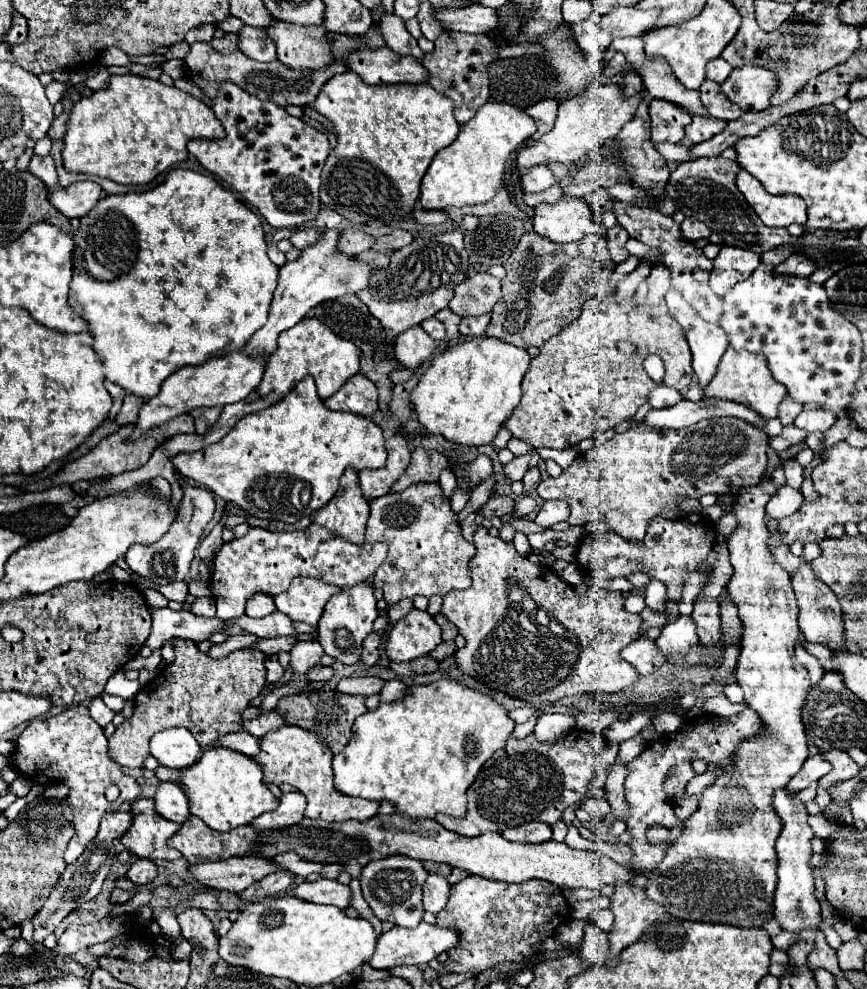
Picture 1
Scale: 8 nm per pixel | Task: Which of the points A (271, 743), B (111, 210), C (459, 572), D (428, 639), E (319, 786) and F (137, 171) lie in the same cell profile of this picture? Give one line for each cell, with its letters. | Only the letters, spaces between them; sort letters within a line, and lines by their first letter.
A E
B
C
D
F

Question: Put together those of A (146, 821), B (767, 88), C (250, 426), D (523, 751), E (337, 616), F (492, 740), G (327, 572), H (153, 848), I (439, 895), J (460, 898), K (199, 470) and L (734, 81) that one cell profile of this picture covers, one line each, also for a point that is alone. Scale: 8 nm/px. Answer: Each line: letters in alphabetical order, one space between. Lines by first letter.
A H
B L
C K
D
E
F
G
I
J

